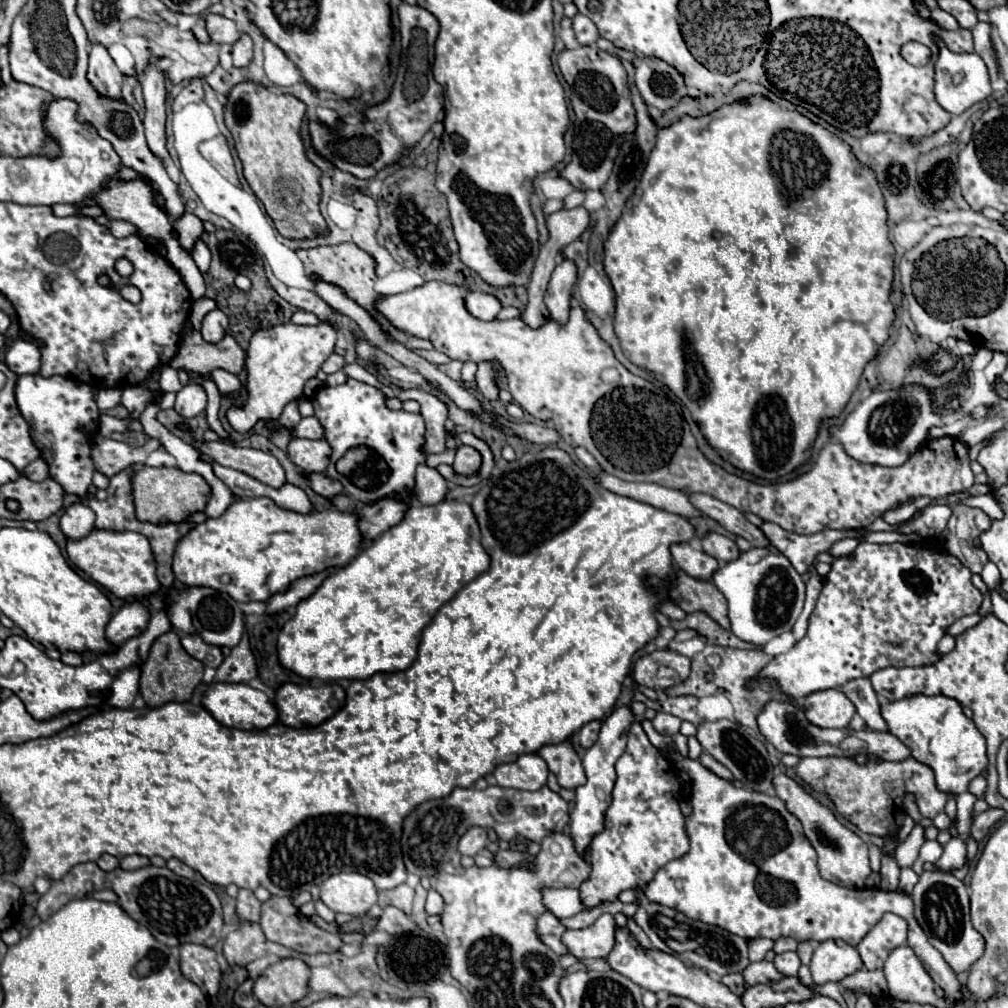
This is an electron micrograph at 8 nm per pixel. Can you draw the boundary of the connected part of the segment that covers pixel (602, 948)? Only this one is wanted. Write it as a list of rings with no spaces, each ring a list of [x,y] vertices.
[[[603,913],[593,925],[577,931],[565,931],[563,943],[569,947],[569,953],[579,959],[601,957],[605,959],[615,947],[615,917]]]

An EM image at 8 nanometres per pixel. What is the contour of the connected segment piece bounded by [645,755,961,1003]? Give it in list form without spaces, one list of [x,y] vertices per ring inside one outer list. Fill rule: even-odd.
[[[677,757],[677,767],[685,769],[693,781],[691,805],[693,813],[685,817],[685,831],[689,837],[691,849],[679,857],[663,865],[653,881],[645,887],[645,895],[649,901],[671,907],[687,915],[689,919],[697,919],[709,925],[717,925],[735,933],[743,939],[767,937],[781,939],[793,937],[797,941],[827,941],[827,939],[843,939],[849,945],[857,947],[859,941],[879,923],[885,913],[895,913],[903,917],[909,925],[907,945],[921,959],[923,967],[929,971],[931,979],[945,991],[949,1003],[961,999],[961,985],[953,973],[953,969],[945,963],[941,953],[929,945],[925,933],[913,919],[913,901],[903,891],[883,891],[883,889],[845,889],[841,885],[833,885],[819,875],[817,869],[817,853],[809,839],[803,833],[801,821],[787,809],[785,801],[777,795],[767,795],[759,791],[749,791],[743,787],[735,787],[731,781],[721,779],[711,773],[699,761],[689,757]]]

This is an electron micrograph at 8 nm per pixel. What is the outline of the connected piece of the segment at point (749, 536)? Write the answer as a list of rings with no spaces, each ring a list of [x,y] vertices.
[[[691,493],[689,497],[691,497],[691,503],[699,511],[703,511],[707,517],[719,521],[729,533],[747,539],[753,547],[769,547],[771,545],[769,539],[765,537],[765,533],[757,525],[749,523],[745,519],[745,515],[741,511],[737,511],[735,507],[729,507],[727,503],[715,499],[711,495],[703,495],[703,493]]]

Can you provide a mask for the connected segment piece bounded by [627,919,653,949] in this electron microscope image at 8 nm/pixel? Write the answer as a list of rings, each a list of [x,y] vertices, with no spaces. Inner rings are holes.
[[[629,919],[629,931],[633,933],[633,937],[639,941],[639,945],[643,947],[643,949],[651,949],[653,945],[651,945],[651,941],[649,941],[649,937],[641,931],[641,927],[637,927],[637,923],[633,923],[633,919]]]

